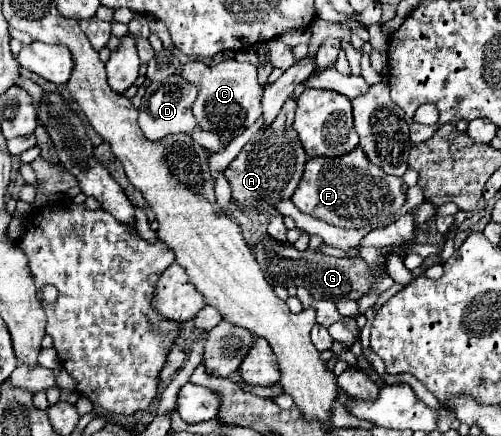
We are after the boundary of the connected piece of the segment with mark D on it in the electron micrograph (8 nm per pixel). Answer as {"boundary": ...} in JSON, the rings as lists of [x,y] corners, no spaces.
{"boundary":[[[173,74],[165,78],[163,82],[151,82],[141,98],[141,108],[139,108],[139,128],[149,140],[159,140],[167,134],[177,134],[177,132],[193,132],[197,126],[193,114],[191,114],[191,102],[195,100],[195,88],[189,86],[187,82],[181,80],[179,74]]]}

